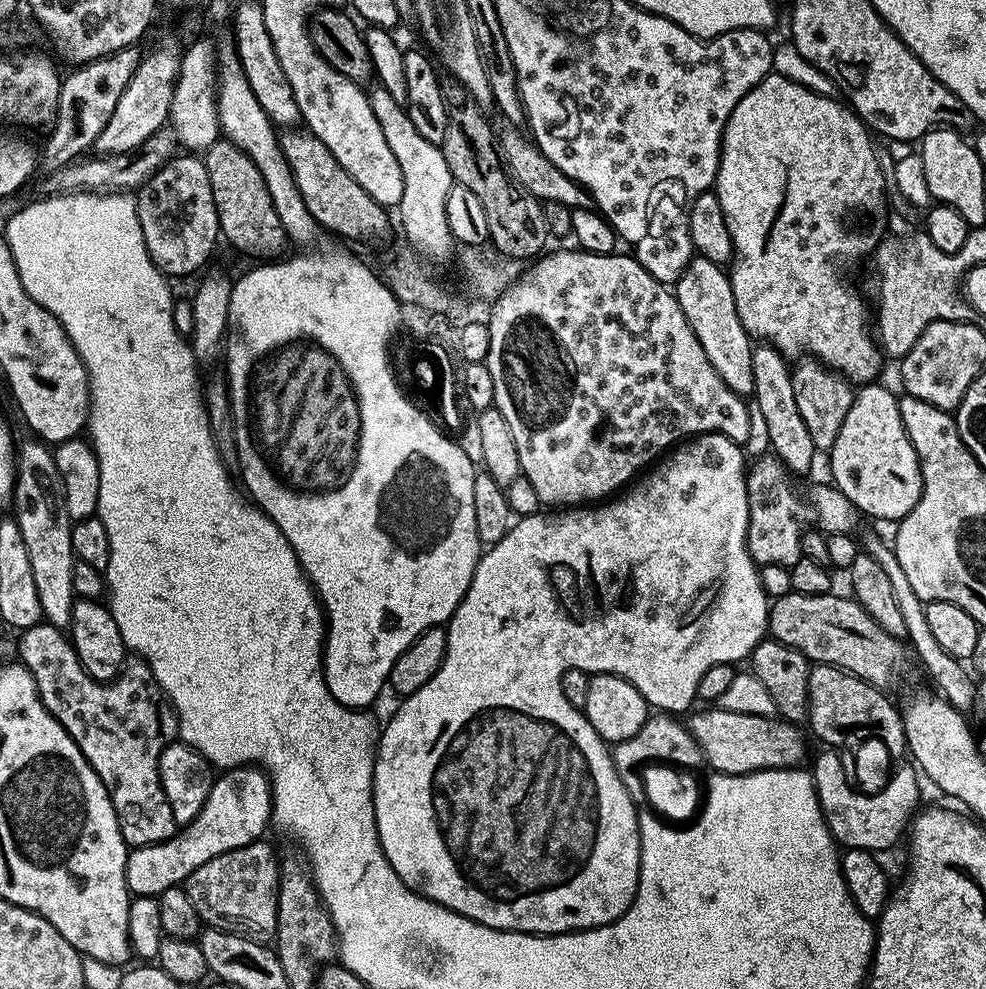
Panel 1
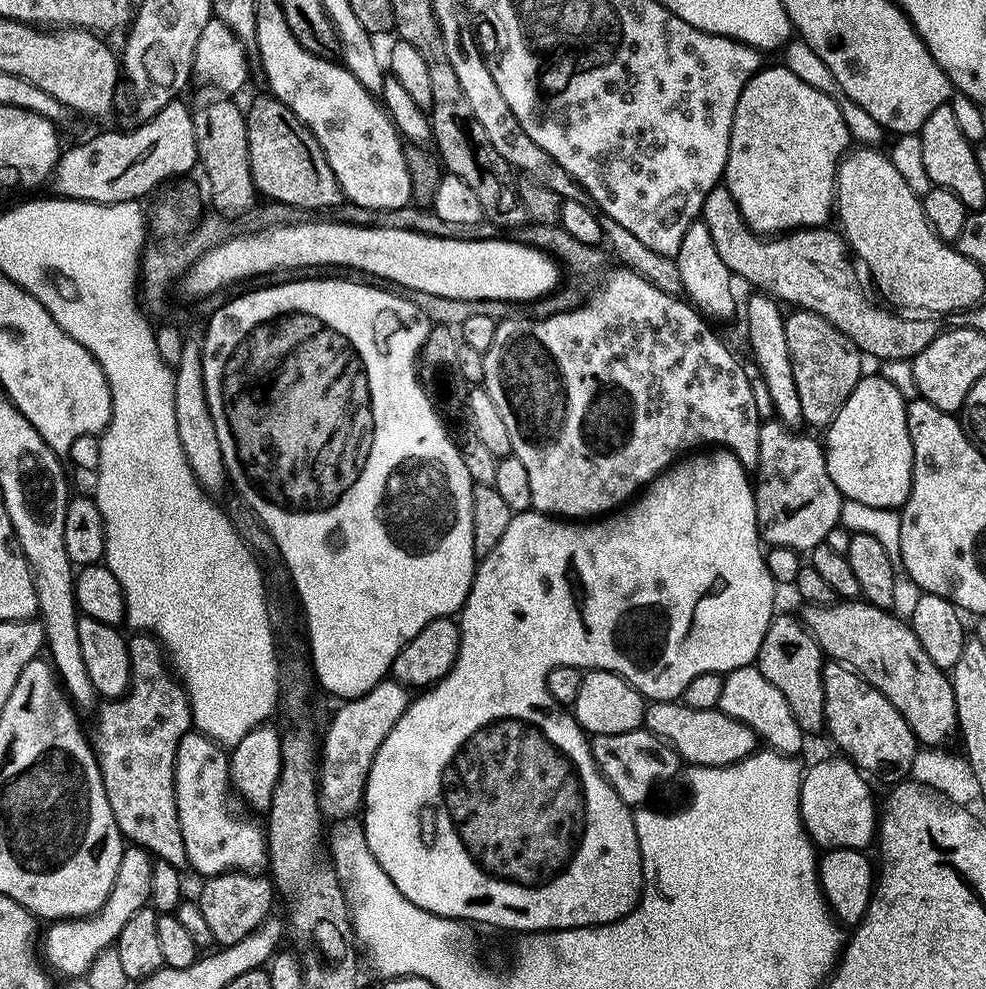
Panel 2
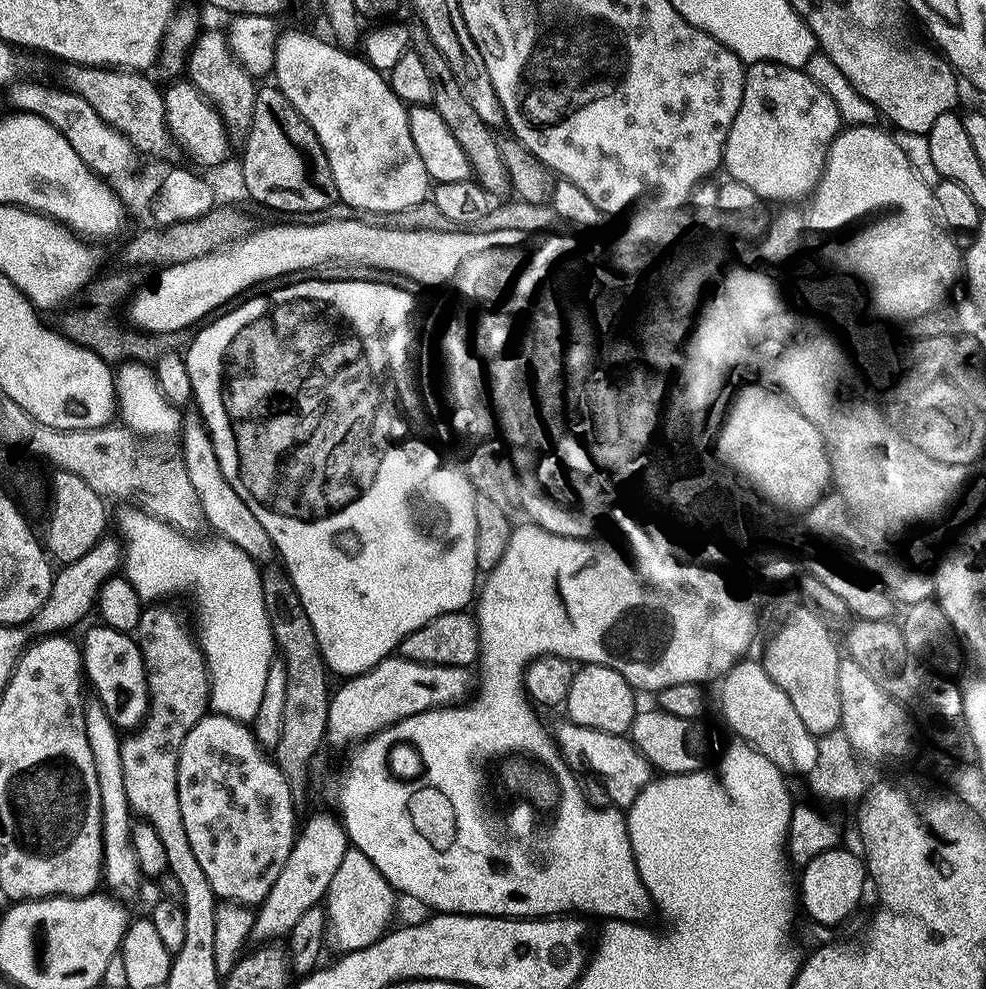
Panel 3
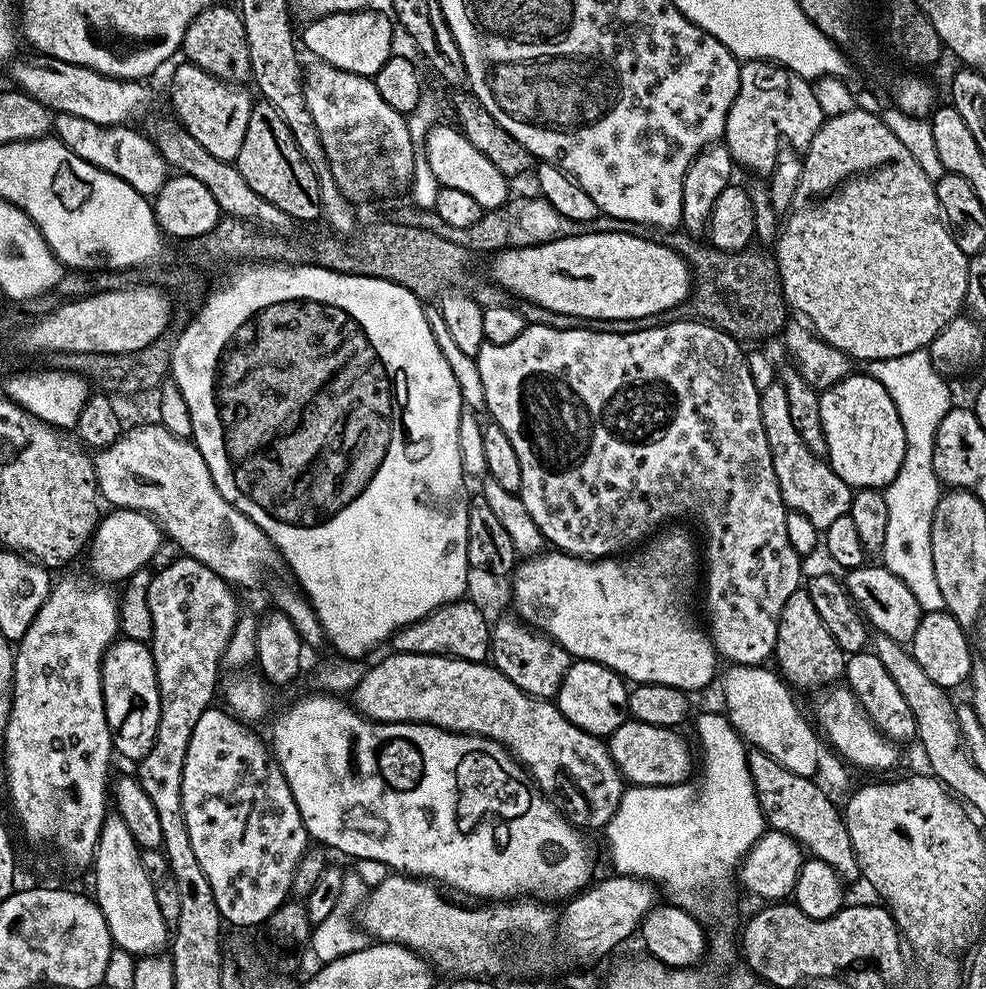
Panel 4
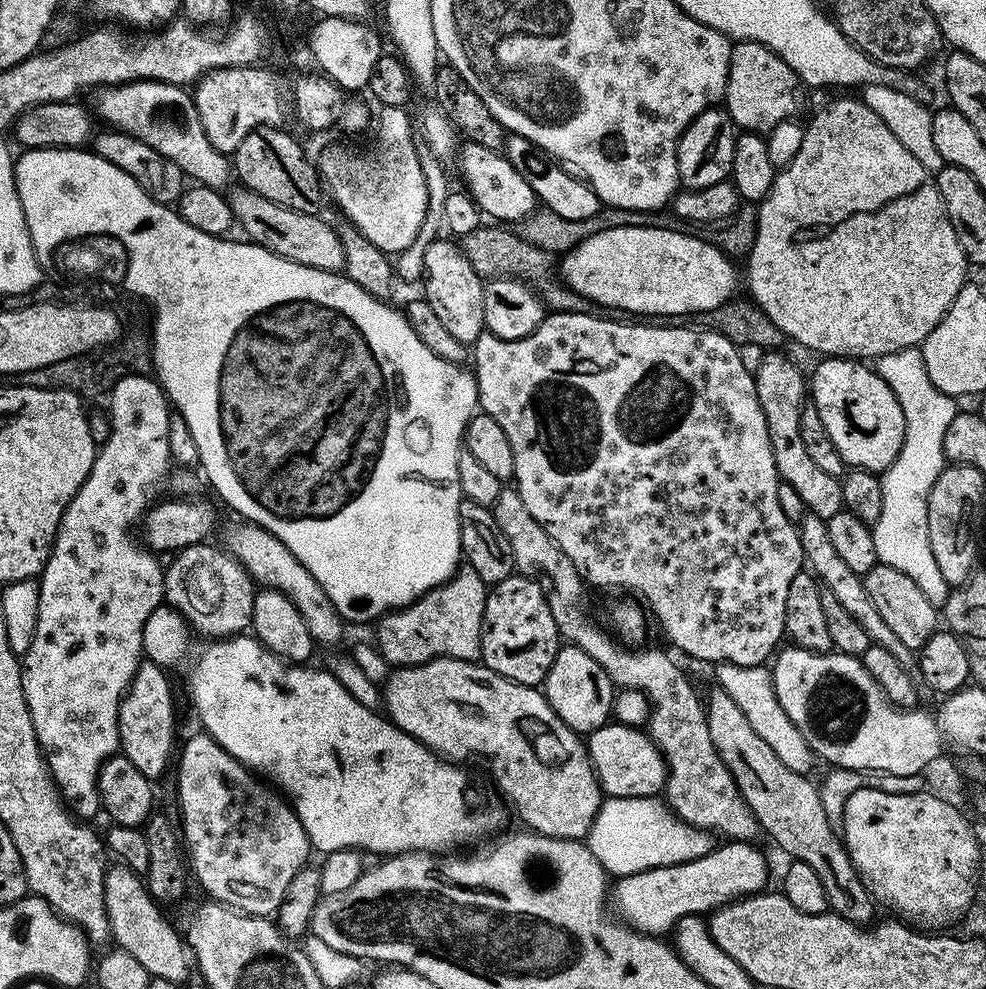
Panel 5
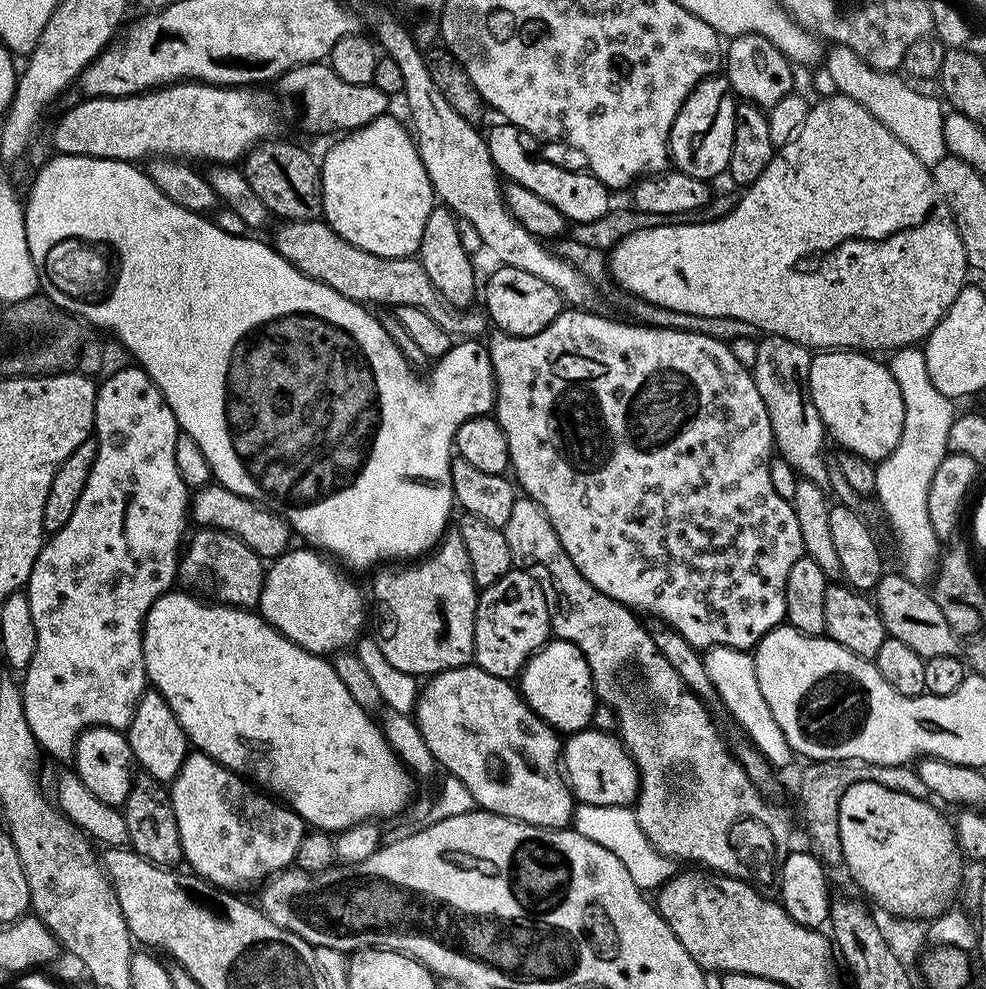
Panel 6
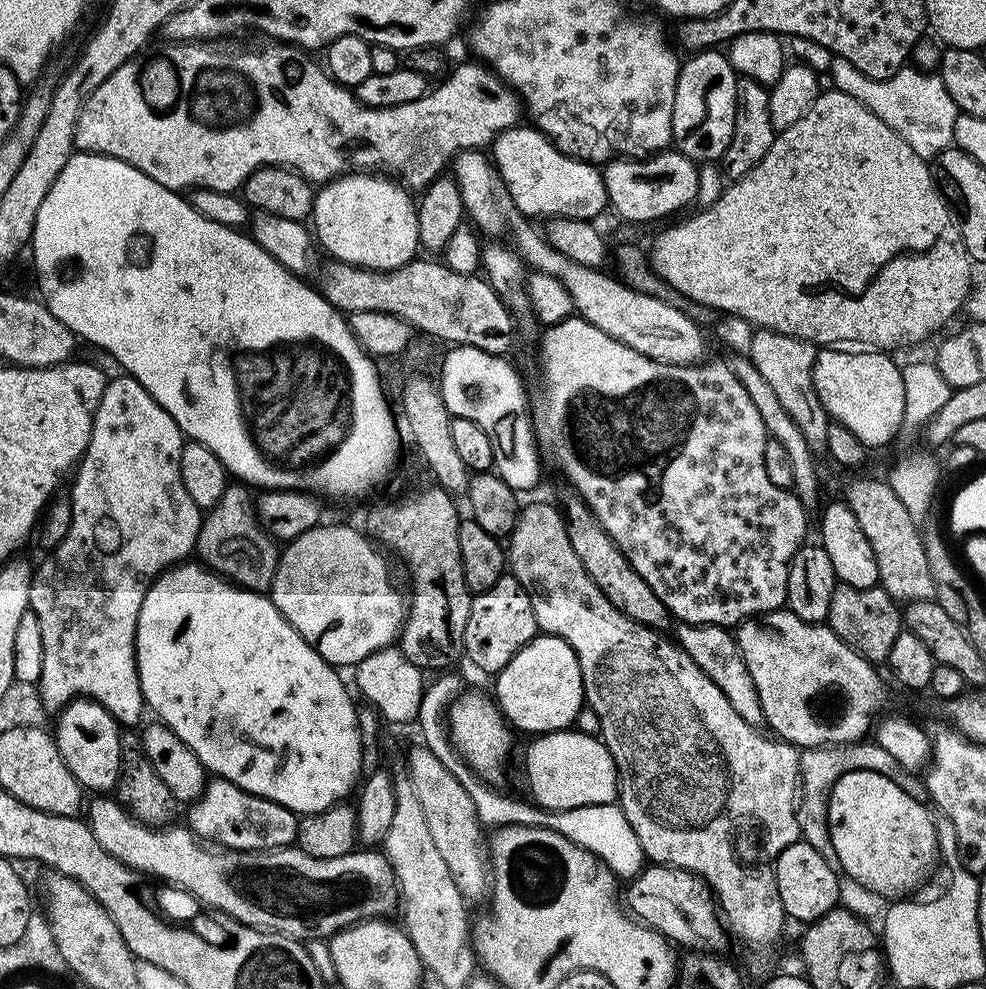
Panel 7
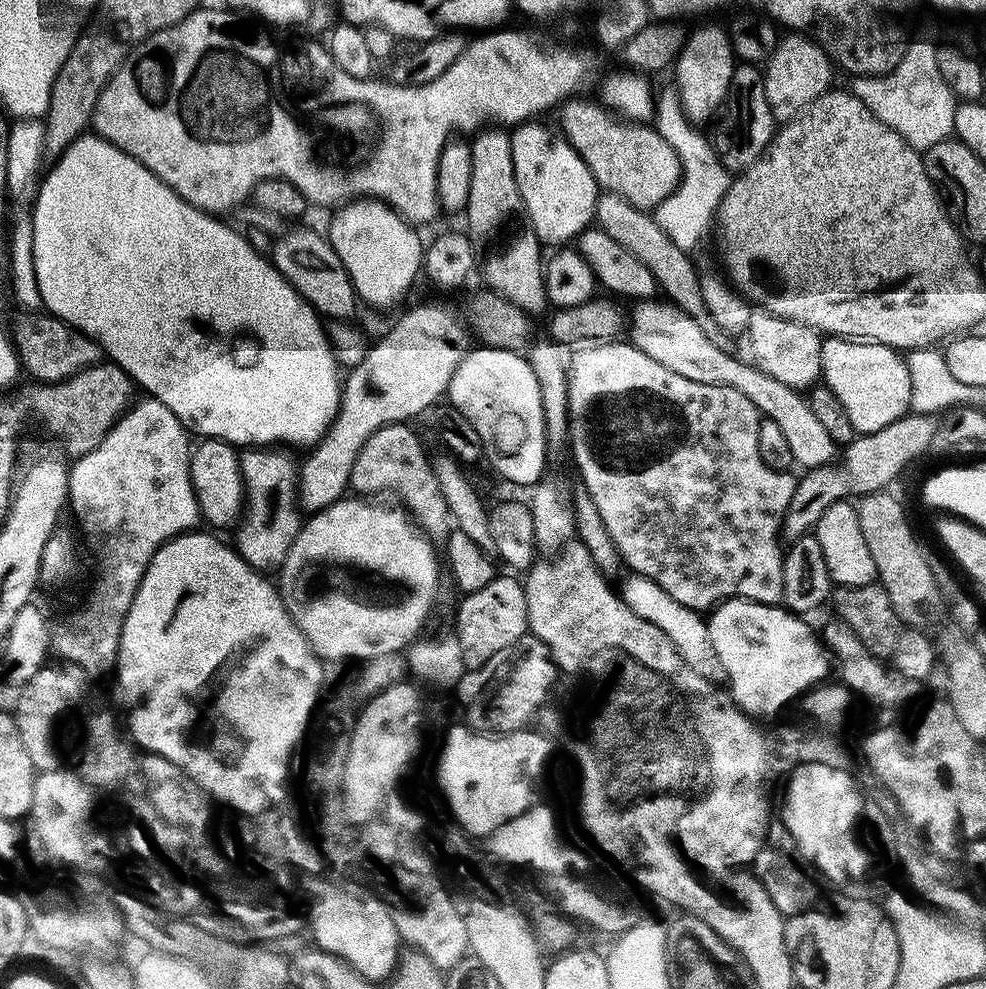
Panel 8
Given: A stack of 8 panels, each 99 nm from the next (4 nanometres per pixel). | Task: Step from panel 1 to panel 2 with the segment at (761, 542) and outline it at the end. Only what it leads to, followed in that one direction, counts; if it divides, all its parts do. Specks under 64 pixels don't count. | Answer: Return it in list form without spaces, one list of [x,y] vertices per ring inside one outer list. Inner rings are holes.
[[[775,418],[765,419],[760,426],[760,437],[758,438],[758,454],[760,455],[760,463],[754,472],[754,495],[756,497],[756,527],[760,533],[761,541],[765,545],[773,548],[793,548],[796,552],[801,554],[811,553],[814,546],[825,543],[827,541],[830,530],[840,524],[840,506],[842,497],[840,492],[834,486],[834,482],[828,473],[826,466],[826,458],[824,457],[825,449],[816,440],[811,440],[808,436],[796,436],[797,434],[793,429],[787,428],[786,425],[780,423]]]

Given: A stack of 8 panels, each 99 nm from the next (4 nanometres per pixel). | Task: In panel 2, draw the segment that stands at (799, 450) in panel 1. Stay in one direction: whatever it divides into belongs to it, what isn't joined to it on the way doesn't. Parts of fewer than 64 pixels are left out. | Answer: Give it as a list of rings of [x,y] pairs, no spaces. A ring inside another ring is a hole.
[[[754,292],[746,304],[746,336],[752,352],[752,358],[760,376],[764,379],[764,388],[768,391],[768,400],[772,403],[775,419],[793,430],[804,424],[802,402],[798,398],[798,389],[794,386],[794,371],[791,370],[790,350],[786,342],[783,311],[779,303],[764,292]]]

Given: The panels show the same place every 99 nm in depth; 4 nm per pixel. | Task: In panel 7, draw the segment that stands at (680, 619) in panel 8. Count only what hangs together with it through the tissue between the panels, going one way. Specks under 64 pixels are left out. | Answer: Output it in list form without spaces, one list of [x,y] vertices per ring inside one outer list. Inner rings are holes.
[[[680,624],[675,639],[679,647],[700,667],[707,676],[726,694],[730,706],[742,714],[748,724],[757,726],[764,724],[764,711],[758,698],[758,690],[754,686],[754,678],[750,678],[750,670],[744,661],[744,655],[736,645],[736,637],[727,628],[719,628],[713,624]]]

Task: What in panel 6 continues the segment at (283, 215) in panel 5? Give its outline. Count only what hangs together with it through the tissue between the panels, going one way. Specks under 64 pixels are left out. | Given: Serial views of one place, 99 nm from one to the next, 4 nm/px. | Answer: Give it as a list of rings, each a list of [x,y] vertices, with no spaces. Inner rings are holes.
[[[323,219],[318,220],[286,220],[279,225],[274,247],[276,253],[286,262],[290,262],[302,274],[311,280],[330,286],[330,290],[338,290],[346,298],[356,300],[365,306],[372,304],[405,304],[418,306],[418,310],[426,310],[442,330],[446,330],[456,338],[480,338],[486,325],[483,311],[461,310],[447,304],[436,292],[434,282],[422,270],[419,259],[412,256],[386,258],[378,254],[370,254],[337,234]]]

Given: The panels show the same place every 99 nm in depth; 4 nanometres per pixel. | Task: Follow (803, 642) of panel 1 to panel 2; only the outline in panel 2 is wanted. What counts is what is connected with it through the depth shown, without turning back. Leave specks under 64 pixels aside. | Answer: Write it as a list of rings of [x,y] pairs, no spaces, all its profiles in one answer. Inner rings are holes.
[[[844,598],[827,606],[805,608],[802,623],[816,639],[825,657],[851,668],[862,676],[867,684],[874,685],[906,718],[906,722],[912,727],[912,732],[921,745],[939,747],[952,732],[955,733],[958,726],[957,706],[951,677],[946,675],[945,669],[934,666],[934,662],[930,662],[930,654],[922,650],[918,638],[905,621],[903,624],[898,617],[891,616],[893,614],[891,611],[876,608],[860,598]]]

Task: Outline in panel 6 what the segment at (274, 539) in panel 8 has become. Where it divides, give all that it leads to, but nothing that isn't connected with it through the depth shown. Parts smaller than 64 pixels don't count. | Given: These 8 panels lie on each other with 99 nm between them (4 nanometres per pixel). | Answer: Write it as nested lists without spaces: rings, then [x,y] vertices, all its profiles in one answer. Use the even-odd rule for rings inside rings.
[[[200,528],[190,540],[191,536],[180,557],[179,583],[185,589],[195,590],[200,594],[213,592],[216,595],[213,597],[219,603],[231,604],[234,608],[255,609],[260,602],[266,571],[262,557],[250,550],[246,542],[217,528]]]

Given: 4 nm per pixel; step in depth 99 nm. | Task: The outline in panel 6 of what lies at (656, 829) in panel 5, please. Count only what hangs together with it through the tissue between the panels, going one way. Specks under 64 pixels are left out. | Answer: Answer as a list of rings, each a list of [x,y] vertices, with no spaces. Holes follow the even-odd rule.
[[[580,804],[574,812],[574,827],[578,834],[598,842],[598,846],[606,846],[606,850],[613,852],[622,862],[622,866],[626,866],[630,878],[634,878],[636,884],[659,886],[673,875],[673,857],[664,856],[646,838],[642,826],[638,826],[638,818],[631,807],[607,808],[606,806]]]

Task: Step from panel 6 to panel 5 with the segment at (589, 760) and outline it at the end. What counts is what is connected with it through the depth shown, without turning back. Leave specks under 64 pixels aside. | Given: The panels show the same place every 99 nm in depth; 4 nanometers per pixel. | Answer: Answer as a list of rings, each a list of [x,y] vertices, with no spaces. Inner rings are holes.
[[[609,722],[598,730],[587,733],[586,747],[592,767],[596,769],[596,777],[600,779],[601,793],[605,797],[656,798],[663,793],[664,783],[668,780],[668,764],[660,752],[660,747],[647,731]]]

